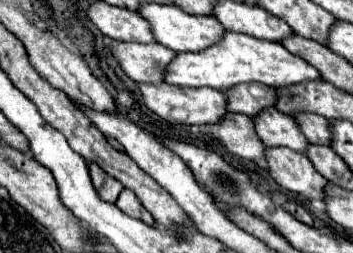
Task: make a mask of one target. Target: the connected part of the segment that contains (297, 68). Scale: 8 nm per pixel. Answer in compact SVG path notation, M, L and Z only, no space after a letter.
M225 32L225 38L201 52L181 52L165 70L167 84L183 86L183 88L201 88L211 86L215 90L227 92L243 82L261 82L271 88L285 88L291 84L299 84L305 80L321 80L317 68L309 66L303 58L291 54L279 42L261 42L257 38L249 38L247 34Z

